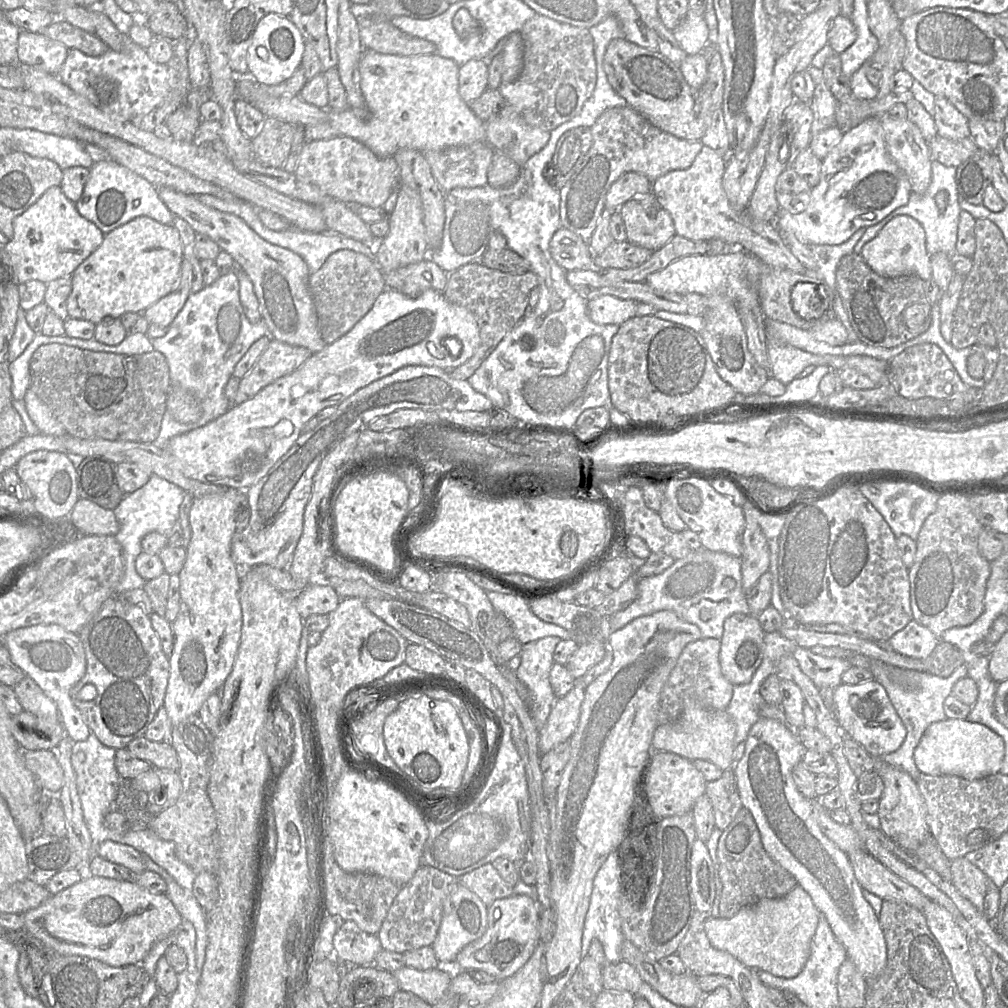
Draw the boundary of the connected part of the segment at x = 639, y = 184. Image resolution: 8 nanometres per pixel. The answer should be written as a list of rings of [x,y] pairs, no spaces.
[[[638,172],[621,175],[609,188],[605,197],[605,208],[613,211],[637,196],[651,192],[653,182]]]

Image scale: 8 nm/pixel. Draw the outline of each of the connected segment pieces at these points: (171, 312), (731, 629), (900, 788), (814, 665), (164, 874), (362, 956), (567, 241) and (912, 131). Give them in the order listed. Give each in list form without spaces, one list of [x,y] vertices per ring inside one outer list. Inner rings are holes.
[[[183,258],[180,278],[175,288],[143,311],[142,315],[149,324],[169,327],[191,294],[191,283],[191,264]]]
[[[735,613],[725,619],[723,635],[720,639],[719,662],[723,676],[734,686],[747,684],[760,665],[765,644],[764,630],[757,616],[751,614]]]
[[[875,758],[875,769],[881,777],[884,789],[879,799],[877,814],[880,830],[899,847],[909,852],[916,850],[931,835],[927,823],[927,810],[917,782],[904,770]]]
[[[801,646],[792,655],[818,689],[836,688],[842,683],[843,673],[853,666],[848,659],[817,655]]]
[[[143,856],[145,868],[157,873],[166,882],[165,895],[173,902],[183,921],[187,920],[194,925],[196,931],[196,968],[201,973],[208,942],[206,912],[193,896],[192,891],[183,889],[166,870],[156,864],[149,856]]]
[[[346,920],[333,937],[334,957],[345,965],[363,966],[374,963],[377,954],[382,950],[375,934],[361,930],[351,920]]]
[[[559,228],[551,238],[552,258],[566,271],[595,270],[594,254],[589,245],[572,231]]]
[[[879,117],[889,156],[906,174],[911,191],[925,193],[931,182],[932,159],[920,129],[907,118]]]

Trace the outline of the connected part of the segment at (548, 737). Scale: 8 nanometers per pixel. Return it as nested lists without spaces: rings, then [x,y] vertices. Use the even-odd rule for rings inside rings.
[[[575,680],[574,687],[564,697],[556,699],[546,724],[539,730],[538,748],[541,754],[570,739],[578,725],[585,691],[581,680]]]

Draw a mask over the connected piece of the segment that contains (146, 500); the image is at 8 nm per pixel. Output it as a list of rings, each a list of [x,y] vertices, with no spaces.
[[[152,474],[144,486],[131,494],[125,494],[113,510],[120,524],[115,538],[122,548],[124,561],[124,575],[115,588],[115,594],[144,587],[146,580],[138,574],[135,566],[137,556],[143,551],[141,541],[150,532],[158,532],[169,538],[175,522],[179,519],[184,495],[185,491],[176,484]]]

